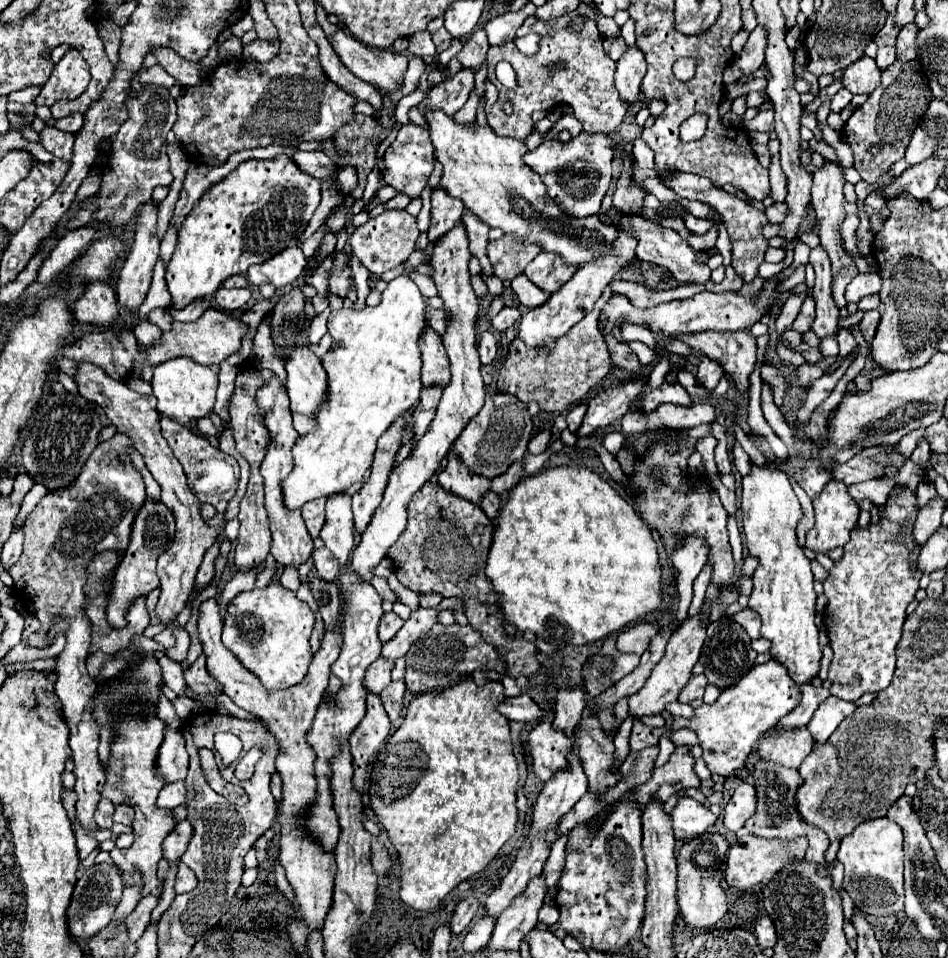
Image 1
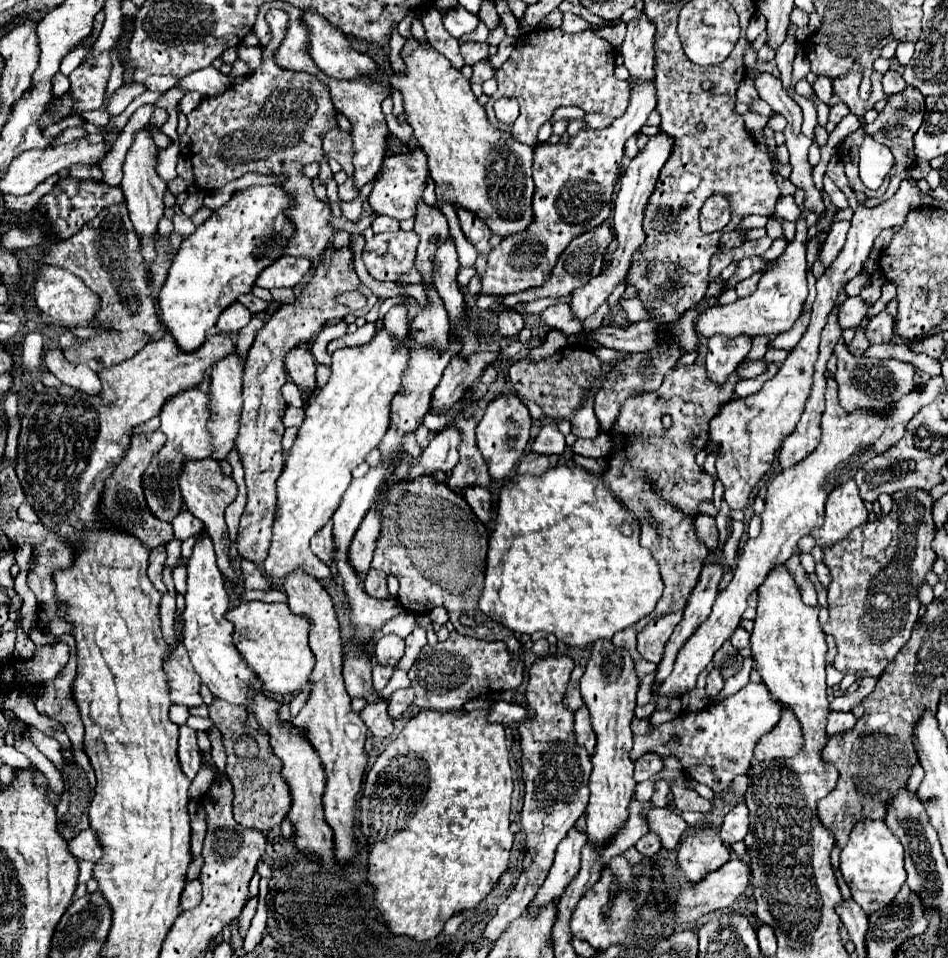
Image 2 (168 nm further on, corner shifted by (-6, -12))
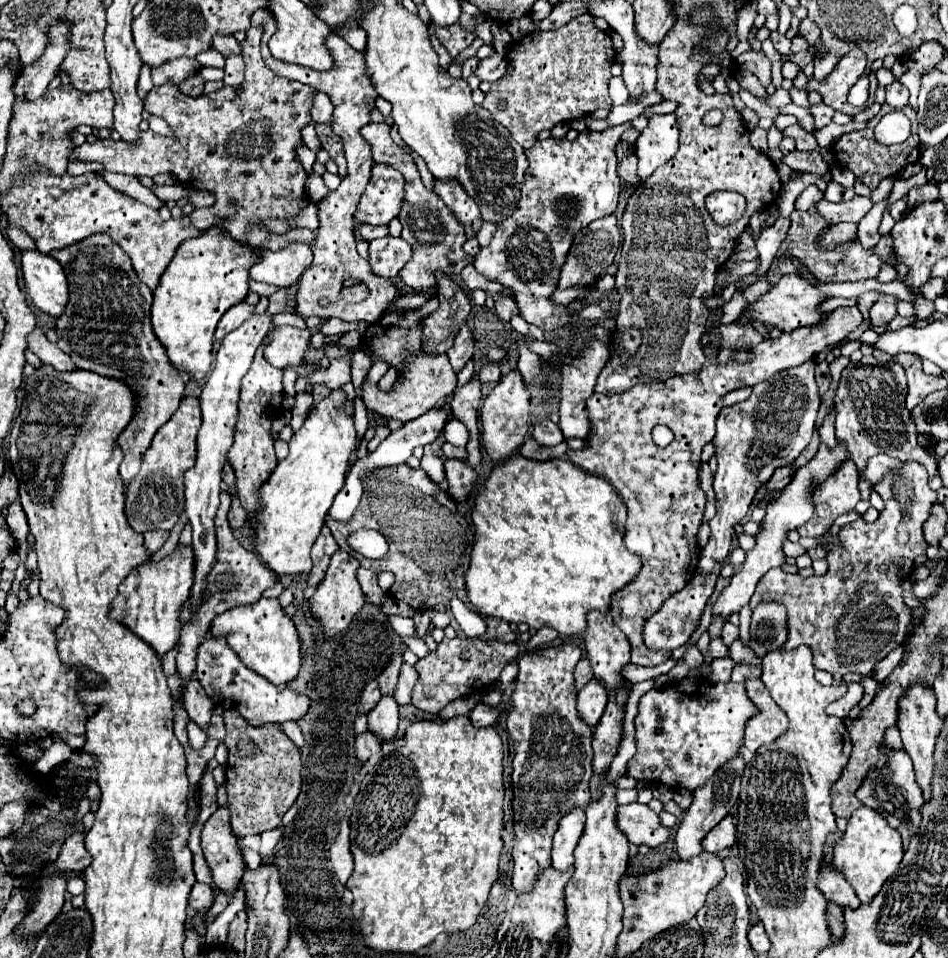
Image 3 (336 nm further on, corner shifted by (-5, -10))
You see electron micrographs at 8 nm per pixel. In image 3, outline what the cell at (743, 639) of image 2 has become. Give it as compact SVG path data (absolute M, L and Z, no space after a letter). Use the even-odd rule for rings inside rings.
M729 621L723 625L723 629L721 629L721 639L723 639L723 643L729 647L735 639L739 637L739 627L735 627L735 625L731 625Z

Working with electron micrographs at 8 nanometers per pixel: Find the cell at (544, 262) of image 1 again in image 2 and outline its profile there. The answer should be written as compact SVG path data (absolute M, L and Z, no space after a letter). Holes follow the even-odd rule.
M604 221L604 223L598 225L596 229L586 231L582 237L574 239L574 241L566 247L566 251L560 255L556 267L550 271L548 279L546 279L540 287L532 287L532 289L526 289L526 291L518 293L518 295L504 297L502 303L504 303L506 307L514 307L514 305L520 303L520 301L534 301L534 299L540 299L540 297L554 297L554 299L560 299L560 297L570 295L576 287L586 285L592 277L596 277L596 275L600 273L606 247L608 247L608 243L612 241L612 237L614 237L614 231L612 231L612 227L610 227L608 221Z

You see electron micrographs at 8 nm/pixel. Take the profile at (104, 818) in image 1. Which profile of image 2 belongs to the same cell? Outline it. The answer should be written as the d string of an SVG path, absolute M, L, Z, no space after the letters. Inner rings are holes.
M88 827L84 831L80 831L72 841L70 841L70 853L74 857L78 857L80 861L100 861L102 857L102 849L98 845L98 837L94 837L94 831Z

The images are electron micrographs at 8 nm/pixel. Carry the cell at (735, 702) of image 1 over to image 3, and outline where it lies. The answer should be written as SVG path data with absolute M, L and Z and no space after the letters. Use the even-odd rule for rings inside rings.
M681 679L665 685L665 689L653 689L639 701L639 713L635 717L635 745L637 751L627 763L627 775L637 781L661 783L671 789L693 791L703 785L721 765L739 753L743 741L745 723L757 713L757 707L749 703L743 683L705 683Z

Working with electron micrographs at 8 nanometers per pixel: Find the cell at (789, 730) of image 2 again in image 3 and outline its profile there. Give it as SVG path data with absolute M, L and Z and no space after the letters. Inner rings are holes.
M745 679L745 689L749 699L757 707L757 715L753 715L753 719L749 719L749 723L745 725L743 745L751 753L755 753L763 743L771 743L779 735L783 735L785 729L789 727L789 719L777 707L777 703L773 703L761 679Z

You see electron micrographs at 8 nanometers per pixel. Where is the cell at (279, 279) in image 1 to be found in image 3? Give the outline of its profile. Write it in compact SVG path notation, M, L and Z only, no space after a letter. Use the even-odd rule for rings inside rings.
M289 243L281 251L255 249L259 261L251 267L249 275L255 281L269 283L275 287L291 287L299 281L301 273L311 265L313 253L305 243Z

